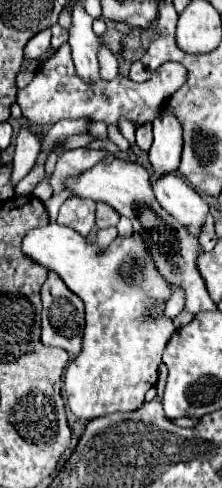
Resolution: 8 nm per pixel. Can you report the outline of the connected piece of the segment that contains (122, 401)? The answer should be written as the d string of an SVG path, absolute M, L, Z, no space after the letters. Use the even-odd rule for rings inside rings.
M50 222L44 228L30 230L22 242L22 250L34 262L54 270L64 284L78 294L86 308L86 326L82 338L82 352L66 368L66 394L70 410L84 420L106 416L112 412L136 410L144 404L144 394L158 380L158 366L162 364L162 352L176 332L170 318L164 314L152 316L156 304L162 304L172 294L172 284L164 282L164 276L156 272L152 254L148 254L146 242L138 236L118 236L106 250L100 250L96 244L90 244L84 236L68 226Z

